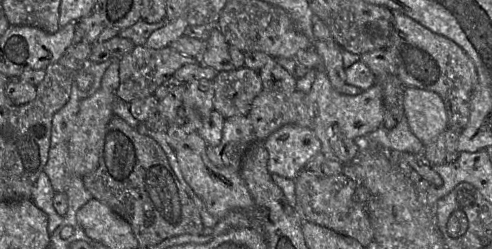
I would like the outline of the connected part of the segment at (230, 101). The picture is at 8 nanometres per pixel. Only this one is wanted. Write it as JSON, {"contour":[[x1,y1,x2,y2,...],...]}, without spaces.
{"contour":[[243,67,217,72,214,79,214,109,225,119,247,116,252,102,262,90,257,71]]}

